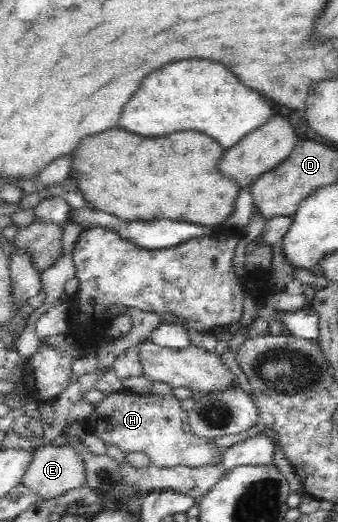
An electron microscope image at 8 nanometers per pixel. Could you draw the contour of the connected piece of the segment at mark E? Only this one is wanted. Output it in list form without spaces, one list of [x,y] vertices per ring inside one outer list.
[[[68,444],[40,446],[25,470],[22,484],[48,500],[85,484],[86,469],[81,456]]]

